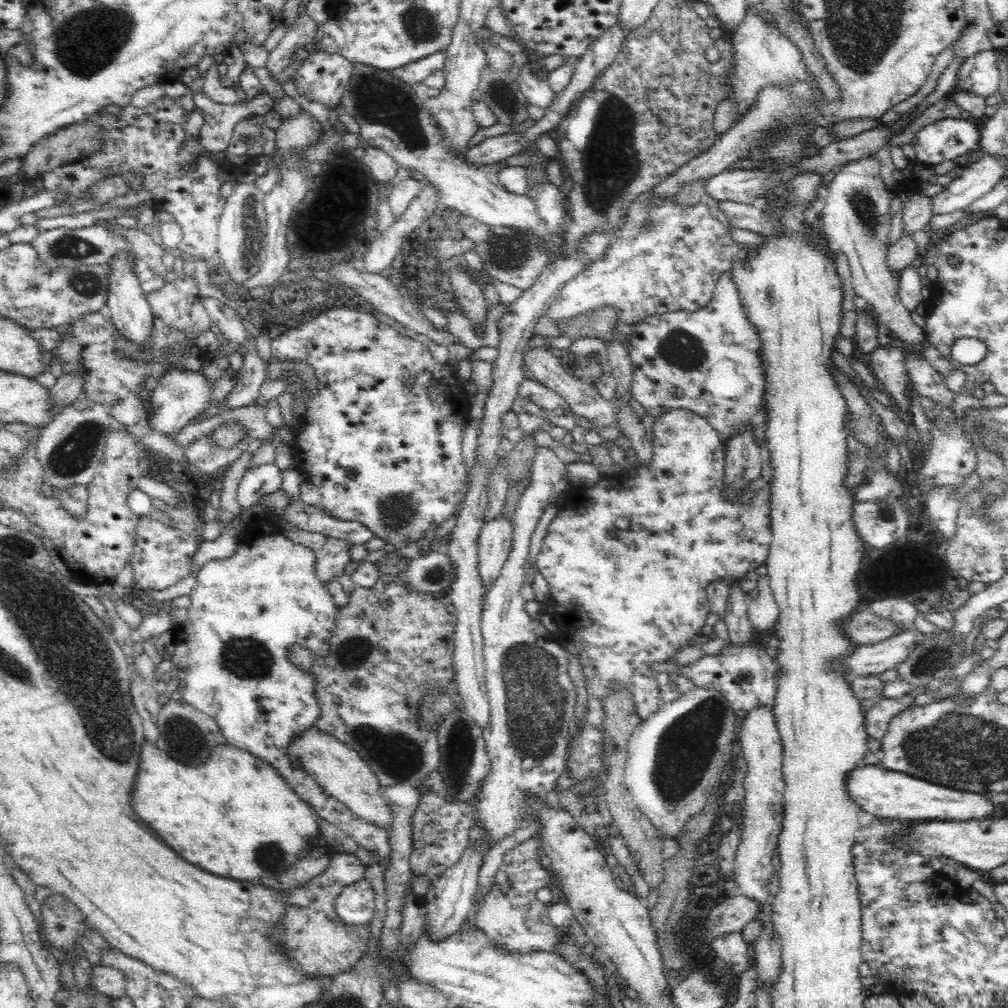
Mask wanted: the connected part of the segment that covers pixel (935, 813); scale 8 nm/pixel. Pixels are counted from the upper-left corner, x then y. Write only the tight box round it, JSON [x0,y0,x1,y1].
[846,765,994,821]

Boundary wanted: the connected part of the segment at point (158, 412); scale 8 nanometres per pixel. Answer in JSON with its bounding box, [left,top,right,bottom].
[148,367,213,434]

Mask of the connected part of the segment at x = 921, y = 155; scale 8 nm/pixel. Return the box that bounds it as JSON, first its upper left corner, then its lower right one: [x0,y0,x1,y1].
[910,118,979,167]

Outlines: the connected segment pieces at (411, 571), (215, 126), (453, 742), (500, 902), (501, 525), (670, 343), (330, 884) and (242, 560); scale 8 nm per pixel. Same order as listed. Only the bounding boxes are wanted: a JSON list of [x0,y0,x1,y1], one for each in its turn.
[[401,551,454,593],[193,91,275,151],[437,710,490,802],[476,834,596,962],[478,517,512,606],[627,271,766,442],[278,852,370,976],[171,534,390,872]]

